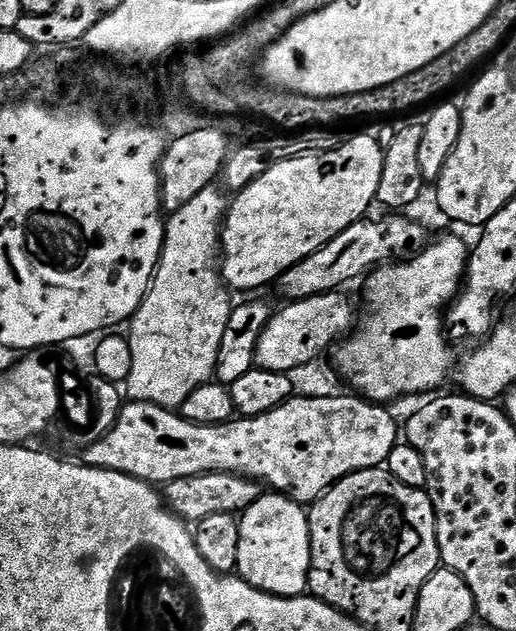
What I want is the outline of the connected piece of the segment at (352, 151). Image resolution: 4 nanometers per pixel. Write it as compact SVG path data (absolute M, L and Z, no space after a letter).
M354 136L347 144L334 148L331 152L315 151L309 156L292 158L272 166L268 174L260 174L243 192L237 193L229 201L228 211L222 226L222 250L220 271L223 280L231 289L239 288L250 292L265 284L281 281L284 270L296 266L308 254L316 254L336 234L348 230L356 221L363 219L370 207L375 207L380 190L380 170L384 170L384 149L375 137Z

